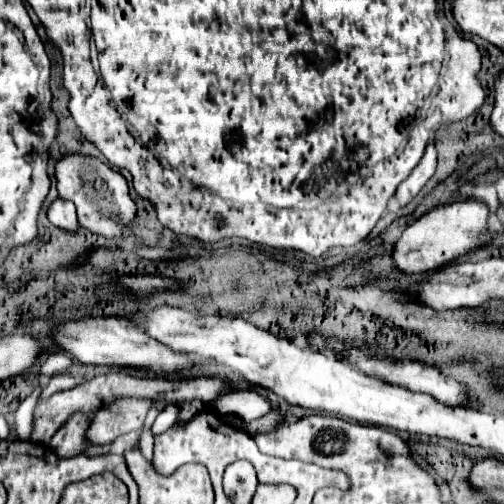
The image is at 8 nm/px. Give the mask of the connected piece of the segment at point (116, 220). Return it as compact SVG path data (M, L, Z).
M66 152L60 154L60 158L54 162L54 176L56 176L56 188L60 198L74 202L78 210L78 222L80 226L102 234L106 238L116 238L122 234L122 228L134 218L136 214L136 202L130 198L126 178L104 164L102 160L94 156L86 156L80 152Z

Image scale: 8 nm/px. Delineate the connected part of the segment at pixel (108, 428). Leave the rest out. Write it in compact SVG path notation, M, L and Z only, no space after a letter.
M136 396L116 398L114 402L108 404L108 408L98 410L92 422L94 426L88 430L88 436L94 440L94 444L106 446L114 442L118 436L142 428L150 406L152 402L148 398Z

